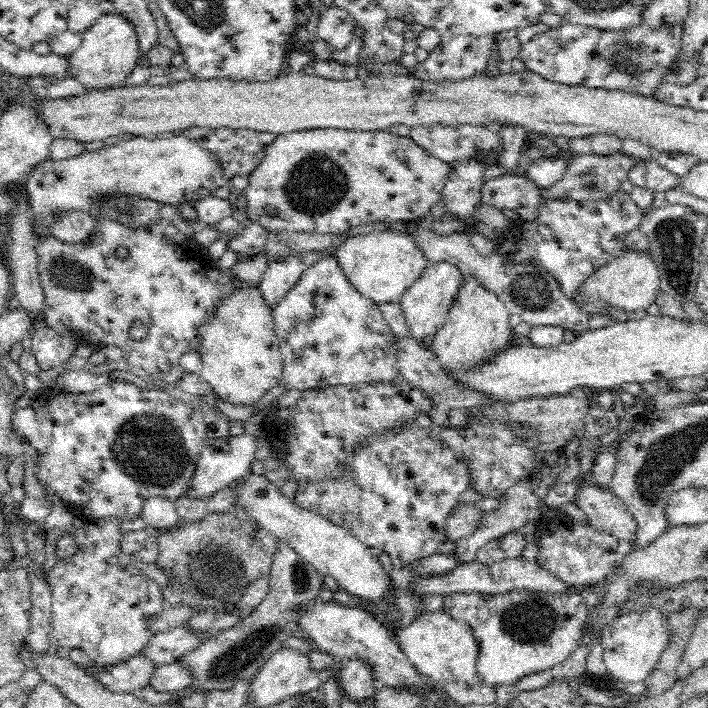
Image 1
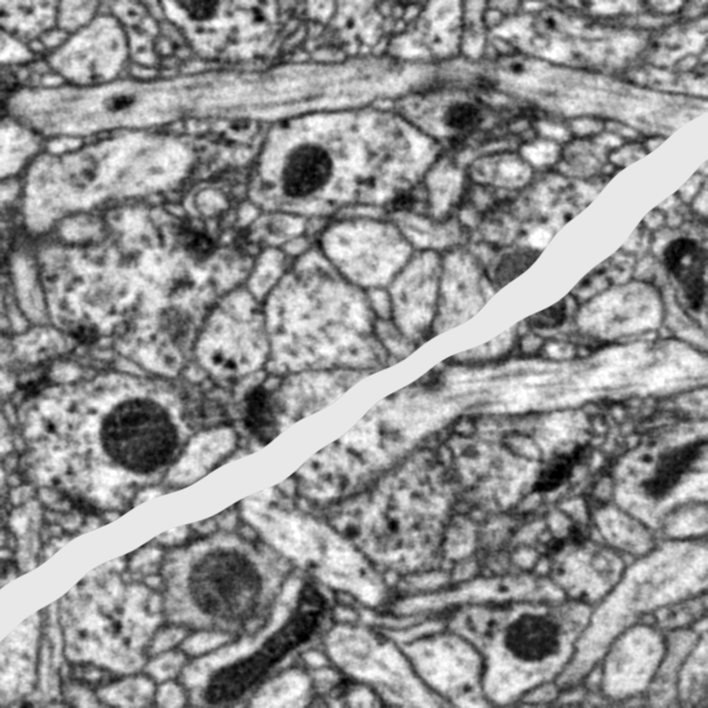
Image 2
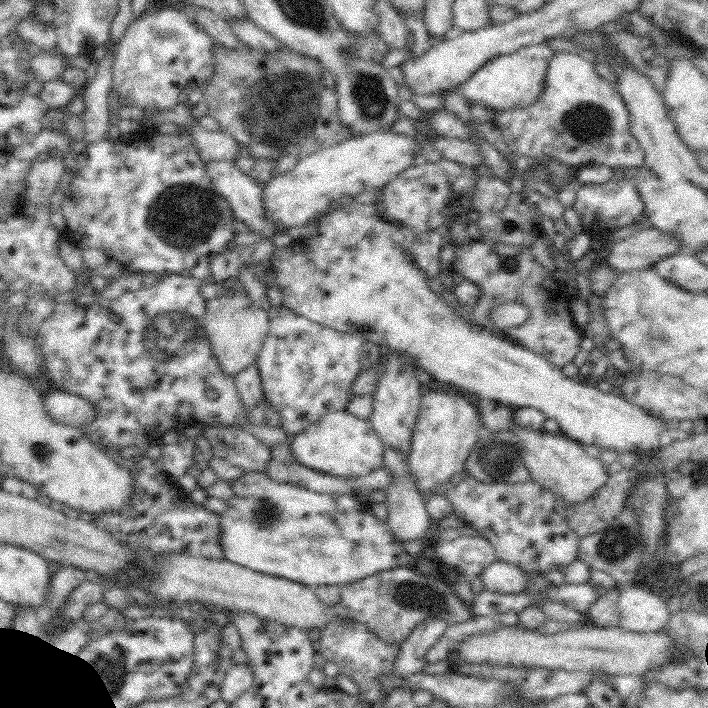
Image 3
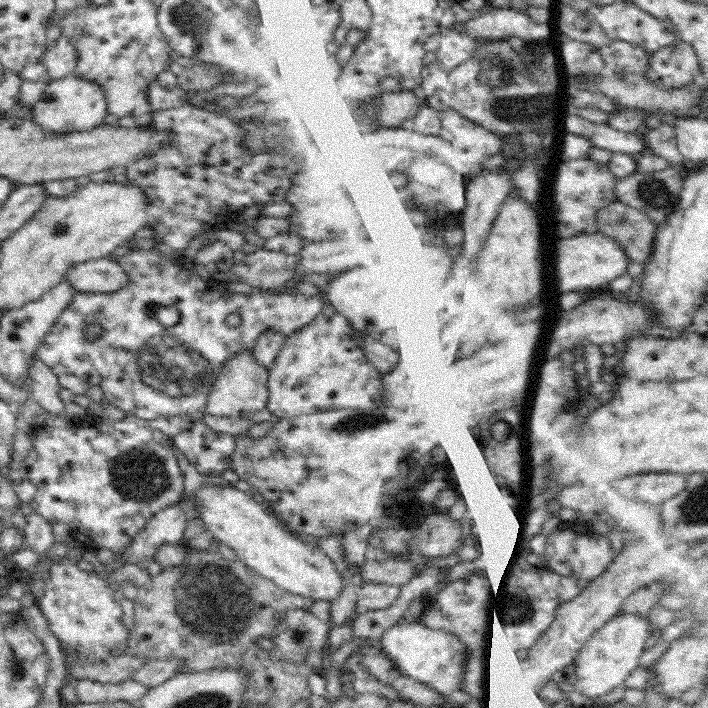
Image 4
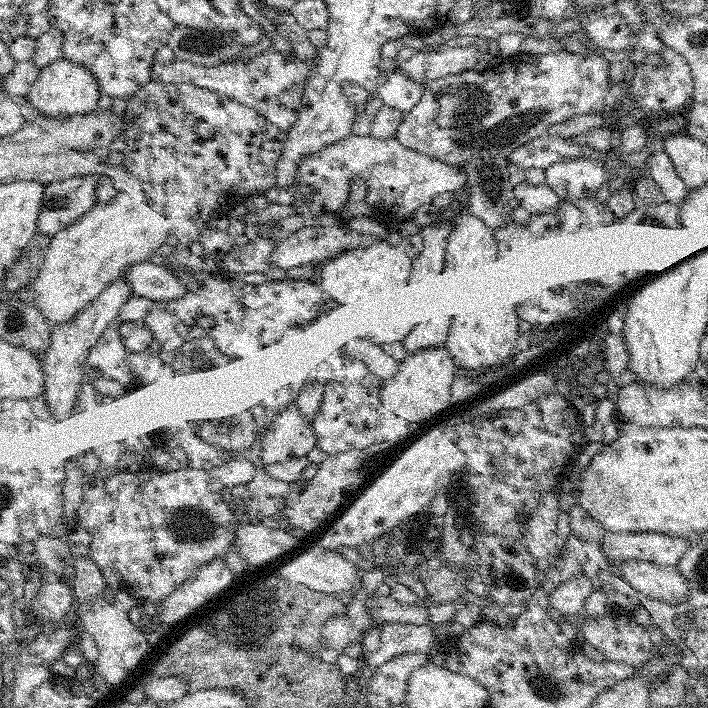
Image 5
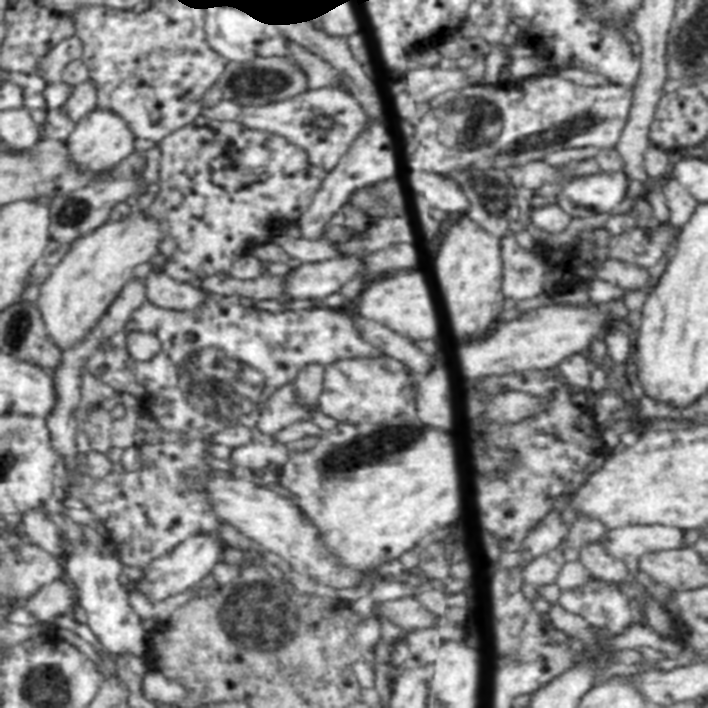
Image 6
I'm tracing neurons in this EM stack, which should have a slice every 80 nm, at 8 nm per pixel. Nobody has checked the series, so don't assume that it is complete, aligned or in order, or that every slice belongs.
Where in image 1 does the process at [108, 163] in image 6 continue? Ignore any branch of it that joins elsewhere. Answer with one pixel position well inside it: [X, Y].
[108, 53]

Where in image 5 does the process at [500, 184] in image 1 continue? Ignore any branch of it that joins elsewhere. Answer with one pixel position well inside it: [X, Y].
[536, 199]

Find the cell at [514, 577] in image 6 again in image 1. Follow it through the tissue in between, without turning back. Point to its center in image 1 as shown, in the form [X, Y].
[518, 634]

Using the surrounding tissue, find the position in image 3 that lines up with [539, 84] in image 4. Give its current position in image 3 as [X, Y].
[439, 630]

